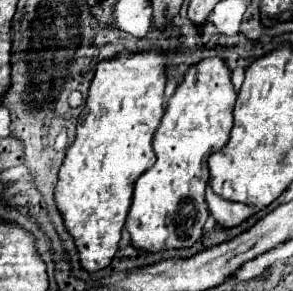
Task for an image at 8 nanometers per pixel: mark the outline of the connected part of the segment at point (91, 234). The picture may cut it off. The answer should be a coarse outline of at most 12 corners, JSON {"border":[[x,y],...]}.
{"border":[[165,54],[97,64],[55,204],[111,264],[155,164]]}

